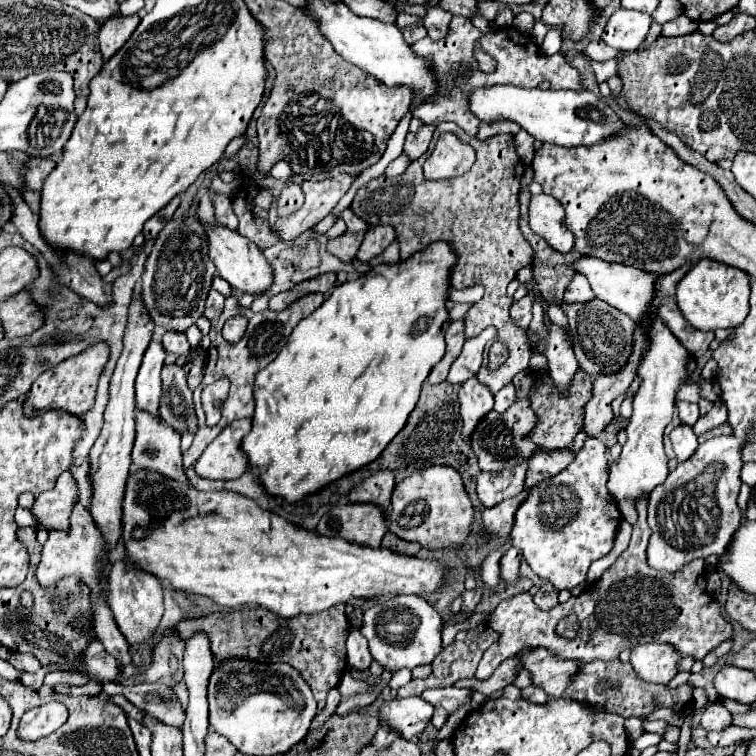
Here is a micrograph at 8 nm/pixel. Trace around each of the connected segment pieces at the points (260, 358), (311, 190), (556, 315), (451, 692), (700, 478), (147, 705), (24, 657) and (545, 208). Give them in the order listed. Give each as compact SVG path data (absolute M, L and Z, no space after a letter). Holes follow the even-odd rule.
M311 293L311 295L301 297L299 301L295 301L289 309L285 309L285 311L281 311L281 313L275 313L275 311L271 311L271 309L265 309L265 311L261 311L261 313L253 313L251 309L239 307L235 297L227 297L227 299L225 299L223 313L221 313L221 317L219 317L217 321L213 321L211 331L209 331L211 347L209 347L209 351L207 351L207 369L205 369L205 373L203 373L203 381L201 381L201 385L193 392L193 403L198 418L198 425L191 447L183 453L183 469L191 467L191 465L197 461L197 457L203 453L203 449L223 431L225 425L229 425L229 423L235 421L235 419L253 417L253 407L255 407L255 405L253 405L253 395L251 395L251 391L253 391L255 373L257 373L261 367L269 365L269 363L277 357L279 349L287 343L287 337L291 335L293 327L295 327L305 315L313 313L323 301L325 301L325 297L323 297L321 293ZM235 315L247 317L249 325L247 325L247 331L245 331L243 339L241 339L239 343L231 345L231 343L227 343L227 341L221 337L221 327L223 327L223 323L225 323L229 317L235 317ZM221 377L227 377L227 379L231 381L229 395L227 395L225 401L219 403L221 421L219 421L215 427L207 427L205 413L201 403L201 391L207 383L213 383L213 381L217 381L217 379L221 379Z
M337 175L335 179L325 181L303 181L303 207L289 217L279 217L273 225L273 229L277 229L279 241L293 241L301 231L311 229L323 217L327 217L337 201L347 193L351 181L353 179L349 175Z
M549 304L547 313L551 322L561 327L565 327L565 329L567 329L568 326L567 317L560 306L555 304Z
M439 687L439 689L425 689L419 697L435 707L445 707L449 713L453 713L459 707L469 705L469 689L457 689L457 687Z
M719 435L697 447L697 451L675 471L669 473L667 481L653 489L649 497L649 517L651 539L647 549L647 559L653 569L679 571L693 559L723 555L733 533L741 525L741 513L737 507L739 495L739 471L741 471L741 451L747 439L735 435Z
M101 681L105 695L123 695L143 713L155 717L161 723L181 727L185 711L177 695L161 683L137 683L137 685L117 685L113 681Z
M13 653L9 662L20 672L34 673L41 667L39 661L28 653Z
M535 195L529 203L529 227L559 253L573 249L573 233L565 227L561 203L551 195Z

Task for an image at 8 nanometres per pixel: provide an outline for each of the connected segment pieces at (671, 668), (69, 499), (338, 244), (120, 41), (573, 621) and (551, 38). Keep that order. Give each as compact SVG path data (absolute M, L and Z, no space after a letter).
M647 643L633 647L629 663L633 665L637 677L643 677L643 681L665 685L677 675L679 659L679 653L671 645Z
M69 471L61 473L61 477L57 479L55 487L41 493L33 507L31 507L31 513L37 521L37 525L33 527L35 531L39 531L41 527L45 531L67 531L69 529L69 515L71 515L71 509L77 501L77 485L75 485L75 479L71 477Z
M343 233L341 237L335 237L335 239L329 239L327 243L327 253L335 255L337 259L345 261L345 263L351 263L357 255L357 249L363 241L363 233Z
M137 15L115 17L101 25L99 47L101 47L103 61L109 61L109 57L113 57L113 53L117 53L117 49L121 49L121 45L125 45L125 41L133 35L133 29L137 29L137 25L139 25Z
M569 615L569 617L565 617L565 619L559 621L555 633L561 635L561 637L567 637L567 639L573 639L573 637L577 635L577 629L579 629L577 617L575 617L575 615Z
M551 29L546 34L542 48L547 55L553 55L561 50L562 33L560 29Z

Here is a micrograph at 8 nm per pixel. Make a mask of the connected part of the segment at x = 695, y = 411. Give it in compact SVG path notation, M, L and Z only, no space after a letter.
M677 401L675 405L677 405L677 413L679 413L681 423L685 423L685 425L693 425L693 423L699 419L699 407L697 407L697 403Z

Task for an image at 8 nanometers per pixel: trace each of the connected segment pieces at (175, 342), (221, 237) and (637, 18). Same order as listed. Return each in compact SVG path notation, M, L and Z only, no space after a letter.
M167 331L165 335L163 335L163 347L165 347L165 351L167 353L175 353L175 355L185 355L189 349L191 349L191 345L189 345L189 341L187 341L187 337L185 337L185 333L173 333L173 331Z
M219 227L219 229L205 229L207 231L207 243L209 243L209 255L215 261L215 267L219 275L237 291L241 293L251 293L251 295L261 295L273 285L273 267L265 259L263 251L253 245L249 239L241 237L239 233Z
M617 9L601 35L601 39L619 51L635 51L647 37L647 31L651 27L651 15L645 15L641 11L629 11L629 9Z

